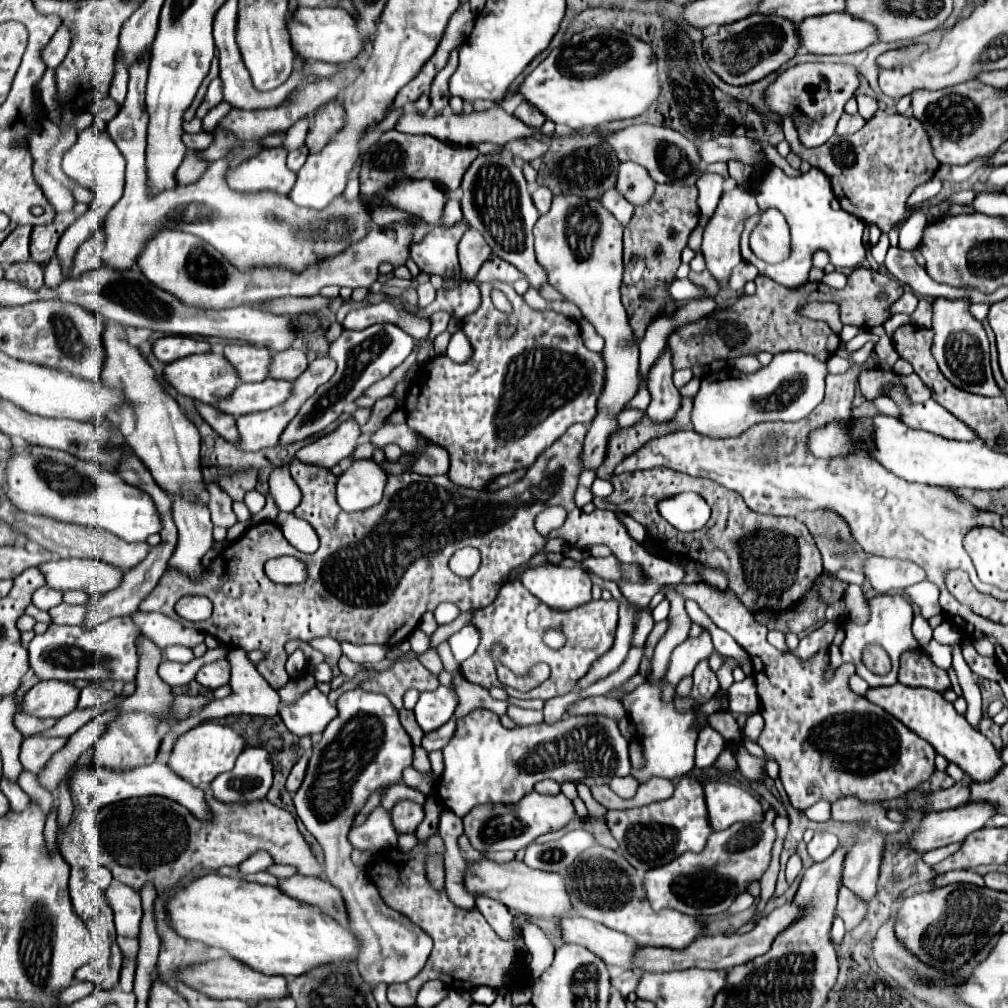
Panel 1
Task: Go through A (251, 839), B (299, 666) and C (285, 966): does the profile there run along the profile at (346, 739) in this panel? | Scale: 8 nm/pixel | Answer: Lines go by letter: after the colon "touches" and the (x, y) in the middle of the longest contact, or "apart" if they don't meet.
A: touches (323, 867)
B: apart
C: touches (357, 939)

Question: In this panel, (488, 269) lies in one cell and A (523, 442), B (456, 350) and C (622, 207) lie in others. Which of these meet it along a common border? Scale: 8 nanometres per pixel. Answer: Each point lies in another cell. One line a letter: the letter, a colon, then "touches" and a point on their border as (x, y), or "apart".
A: touches (496, 280)
B: apart
C: apart

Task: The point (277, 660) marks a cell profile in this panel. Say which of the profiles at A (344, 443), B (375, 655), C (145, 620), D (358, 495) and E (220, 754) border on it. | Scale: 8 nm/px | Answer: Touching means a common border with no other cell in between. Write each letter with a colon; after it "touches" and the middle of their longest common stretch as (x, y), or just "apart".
A: touches (311, 463)
B: touches (363, 644)
C: touches (172, 619)
D: touches (361, 510)
E: apart

